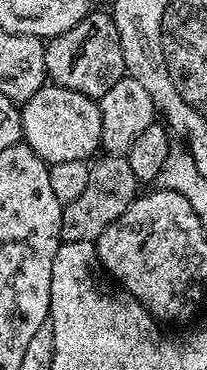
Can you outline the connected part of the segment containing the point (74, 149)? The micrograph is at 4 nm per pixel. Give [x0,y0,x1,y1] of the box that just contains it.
[21,84,101,164]

